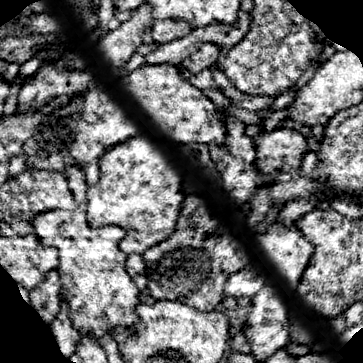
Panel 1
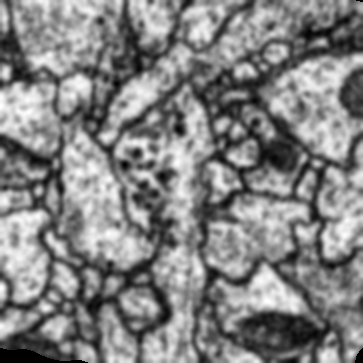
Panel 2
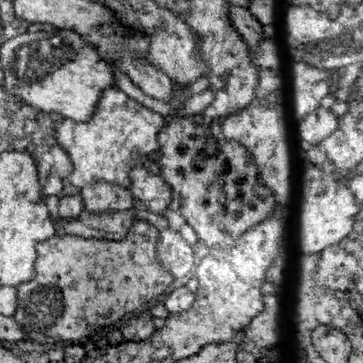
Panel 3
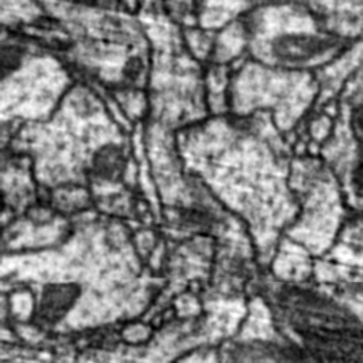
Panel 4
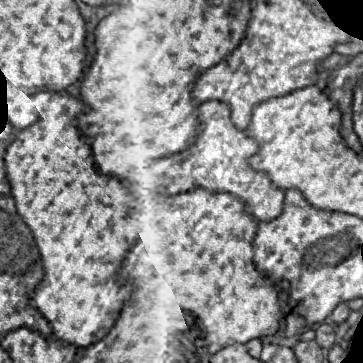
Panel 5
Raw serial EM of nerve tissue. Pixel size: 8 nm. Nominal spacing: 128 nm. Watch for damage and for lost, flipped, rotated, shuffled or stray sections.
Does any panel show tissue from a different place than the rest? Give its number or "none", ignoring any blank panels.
5

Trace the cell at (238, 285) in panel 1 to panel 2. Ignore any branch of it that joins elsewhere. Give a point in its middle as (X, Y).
(242, 73)

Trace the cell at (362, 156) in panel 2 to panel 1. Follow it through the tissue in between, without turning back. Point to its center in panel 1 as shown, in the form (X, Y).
(104, 296)

